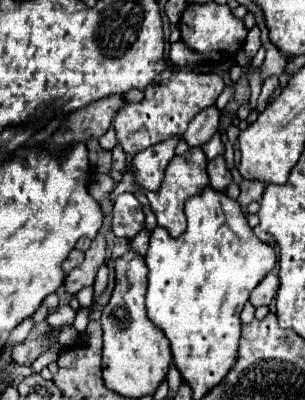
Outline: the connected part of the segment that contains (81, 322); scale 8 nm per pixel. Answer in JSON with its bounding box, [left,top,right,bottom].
[74,306,92,332]

